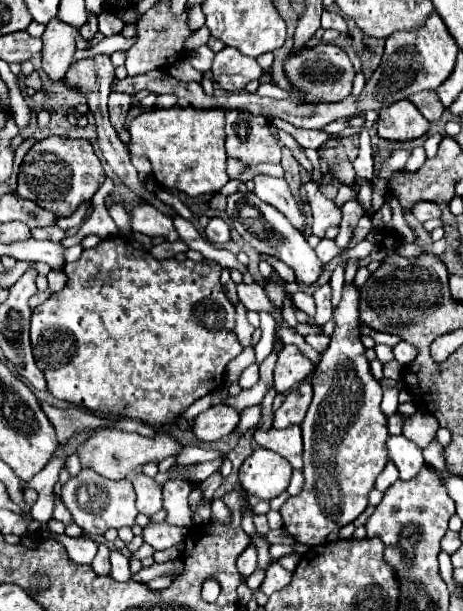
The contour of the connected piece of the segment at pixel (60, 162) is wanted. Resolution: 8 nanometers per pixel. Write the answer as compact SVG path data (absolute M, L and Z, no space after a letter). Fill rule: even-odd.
M48 137L38 141L24 157L18 173L16 195L24 199L34 199L40 207L54 211L60 217L70 217L78 205L98 191L104 183L104 169L96 157L90 141Z

